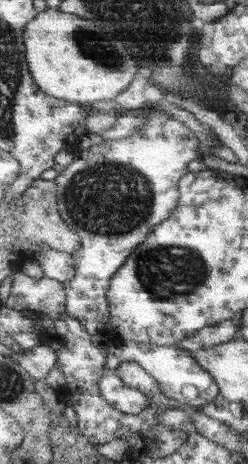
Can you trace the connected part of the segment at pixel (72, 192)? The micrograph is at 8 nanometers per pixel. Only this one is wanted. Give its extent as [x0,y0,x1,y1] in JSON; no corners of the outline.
[57,108,203,334]

